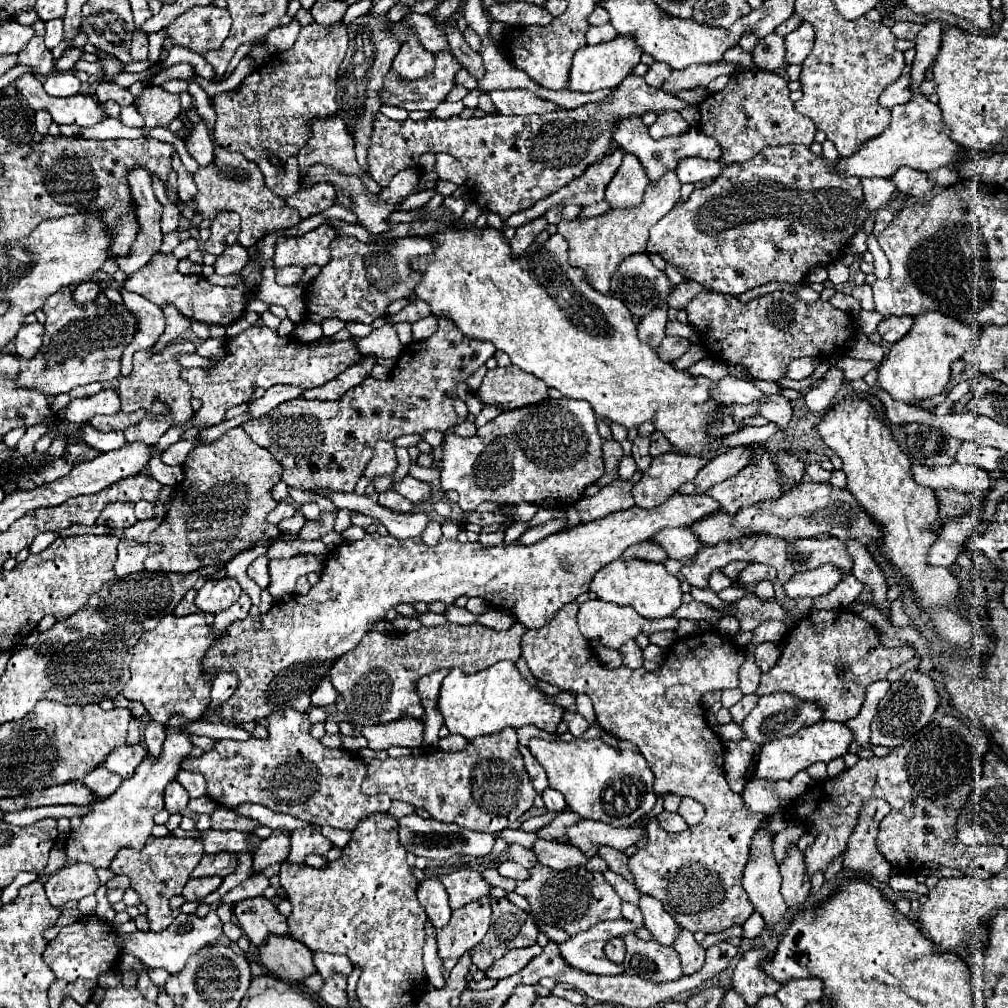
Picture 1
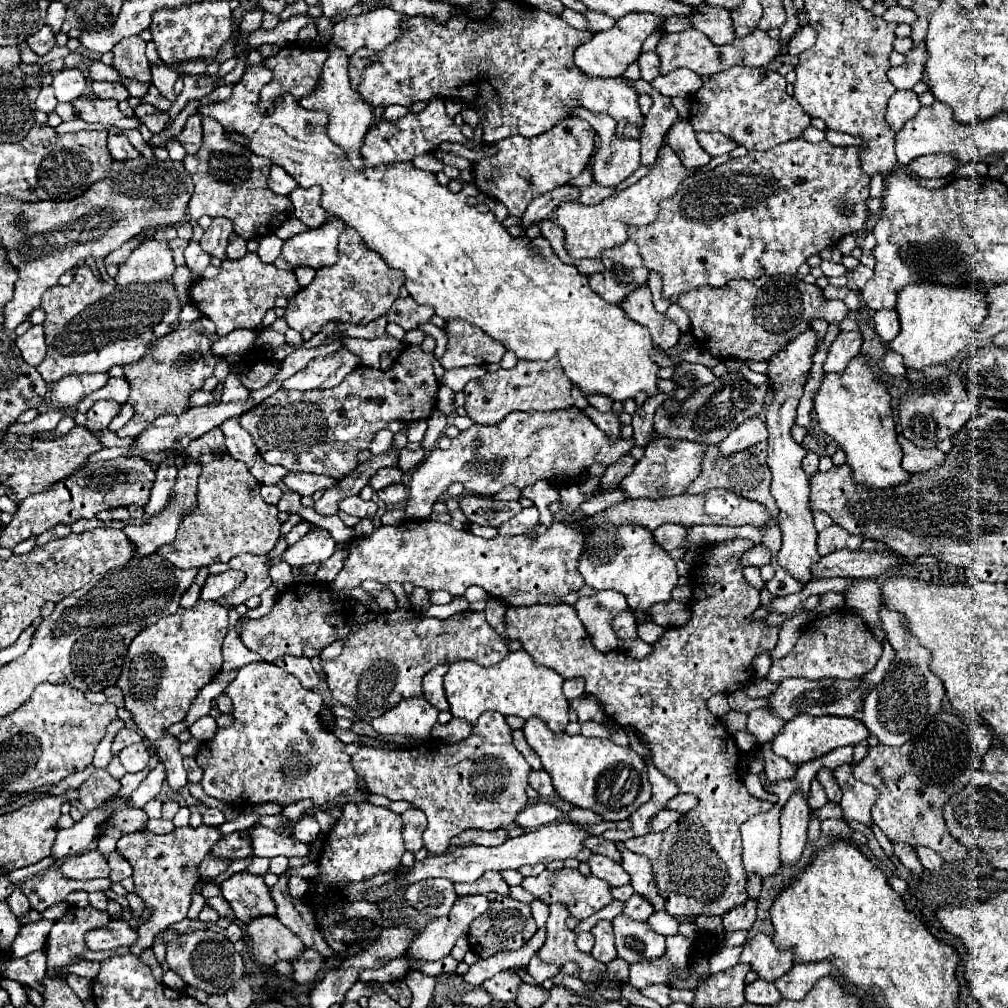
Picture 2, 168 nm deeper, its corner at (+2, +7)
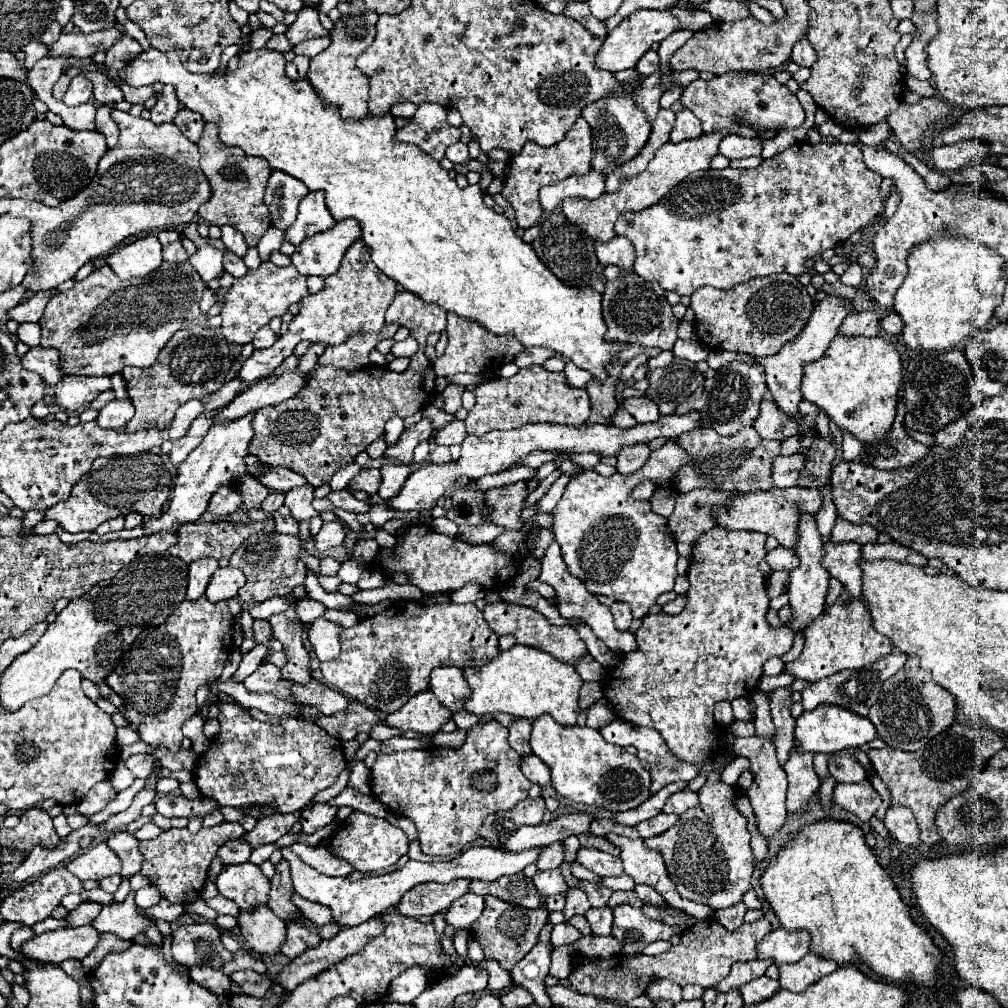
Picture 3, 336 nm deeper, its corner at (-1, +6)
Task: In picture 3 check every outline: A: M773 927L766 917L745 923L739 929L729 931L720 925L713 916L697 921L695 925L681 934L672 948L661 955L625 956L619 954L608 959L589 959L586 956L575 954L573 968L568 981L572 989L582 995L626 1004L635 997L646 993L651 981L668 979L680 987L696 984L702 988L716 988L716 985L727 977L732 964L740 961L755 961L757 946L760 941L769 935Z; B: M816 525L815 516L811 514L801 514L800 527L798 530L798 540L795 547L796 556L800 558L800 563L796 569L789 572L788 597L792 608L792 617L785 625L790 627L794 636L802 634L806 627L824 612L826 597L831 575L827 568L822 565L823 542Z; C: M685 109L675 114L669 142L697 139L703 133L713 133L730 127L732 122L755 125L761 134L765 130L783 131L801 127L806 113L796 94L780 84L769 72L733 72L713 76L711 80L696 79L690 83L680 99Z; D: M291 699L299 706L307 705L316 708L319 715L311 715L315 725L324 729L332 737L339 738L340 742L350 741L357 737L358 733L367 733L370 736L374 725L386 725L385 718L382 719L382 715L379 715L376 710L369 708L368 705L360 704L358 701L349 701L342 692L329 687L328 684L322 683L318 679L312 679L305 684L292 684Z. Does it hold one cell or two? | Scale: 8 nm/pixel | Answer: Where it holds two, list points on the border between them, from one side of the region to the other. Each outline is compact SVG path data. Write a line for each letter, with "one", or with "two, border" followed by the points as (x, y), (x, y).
A: one
B: one
C: two, border (685, 109), (687, 108), (699, 120), (703, 132)
D: two, border (350, 701), (342, 710), (330, 715), (319, 714)

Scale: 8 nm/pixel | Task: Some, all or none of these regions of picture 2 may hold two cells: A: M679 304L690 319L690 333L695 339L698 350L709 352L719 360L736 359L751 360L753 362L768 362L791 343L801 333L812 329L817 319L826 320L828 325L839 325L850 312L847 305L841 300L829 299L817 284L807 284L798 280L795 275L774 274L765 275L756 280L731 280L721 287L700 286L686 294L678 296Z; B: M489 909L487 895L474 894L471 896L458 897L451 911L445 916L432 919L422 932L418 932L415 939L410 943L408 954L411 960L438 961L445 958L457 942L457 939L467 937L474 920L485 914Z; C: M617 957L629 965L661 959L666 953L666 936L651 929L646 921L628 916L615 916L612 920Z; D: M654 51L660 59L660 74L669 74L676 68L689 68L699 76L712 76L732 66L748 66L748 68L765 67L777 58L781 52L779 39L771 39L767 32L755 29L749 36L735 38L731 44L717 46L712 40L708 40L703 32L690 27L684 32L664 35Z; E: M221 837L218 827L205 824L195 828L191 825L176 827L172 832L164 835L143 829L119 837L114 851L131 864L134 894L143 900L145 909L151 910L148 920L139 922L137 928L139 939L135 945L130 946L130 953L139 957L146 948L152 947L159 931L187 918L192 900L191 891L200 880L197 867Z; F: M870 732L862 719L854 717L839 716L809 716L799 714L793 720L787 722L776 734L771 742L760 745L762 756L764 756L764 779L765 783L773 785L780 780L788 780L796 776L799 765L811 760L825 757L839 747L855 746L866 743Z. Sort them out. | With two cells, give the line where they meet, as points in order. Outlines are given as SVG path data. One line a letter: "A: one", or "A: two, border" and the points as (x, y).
A: one
B: one
C: one
D: one
E: one
F: two, border (770, 742), (772, 751), (776, 755), (780, 755), (791, 763), (798, 765)

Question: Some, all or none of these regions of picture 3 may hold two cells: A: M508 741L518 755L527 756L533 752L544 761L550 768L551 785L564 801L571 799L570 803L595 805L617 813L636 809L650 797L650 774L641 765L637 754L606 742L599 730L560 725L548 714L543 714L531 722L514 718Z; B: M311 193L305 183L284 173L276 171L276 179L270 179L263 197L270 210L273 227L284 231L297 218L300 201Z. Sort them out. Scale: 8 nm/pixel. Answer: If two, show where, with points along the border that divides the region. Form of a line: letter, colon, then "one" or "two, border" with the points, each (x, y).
A: two, border (531, 722), (528, 744), (532, 751)
B: one

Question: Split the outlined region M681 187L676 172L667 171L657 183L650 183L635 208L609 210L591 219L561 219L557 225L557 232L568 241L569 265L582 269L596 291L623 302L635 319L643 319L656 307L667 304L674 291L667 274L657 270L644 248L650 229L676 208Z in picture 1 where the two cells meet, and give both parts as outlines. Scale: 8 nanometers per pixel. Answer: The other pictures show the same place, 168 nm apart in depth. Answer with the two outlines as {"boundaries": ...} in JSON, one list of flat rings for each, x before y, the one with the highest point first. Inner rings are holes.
{"boundaries":[[[667,171,657,183,650,183,643,193,641,203,635,208,609,210,591,219,561,219,557,232,568,241,569,265,582,269,593,288,607,295,610,291,611,276,617,271,619,264,635,253,644,252,650,229,663,219,668,211,676,208,677,201,681,199,681,187,676,172]],[[645,252,635,253,630,257,625,258,619,268,610,279,610,291,614,299,619,299,624,303,628,311,631,311,635,319,643,319,646,315,651,313,656,307,661,307,667,304,674,287,671,285,667,274,658,271,657,268,651,263,651,258]]]}

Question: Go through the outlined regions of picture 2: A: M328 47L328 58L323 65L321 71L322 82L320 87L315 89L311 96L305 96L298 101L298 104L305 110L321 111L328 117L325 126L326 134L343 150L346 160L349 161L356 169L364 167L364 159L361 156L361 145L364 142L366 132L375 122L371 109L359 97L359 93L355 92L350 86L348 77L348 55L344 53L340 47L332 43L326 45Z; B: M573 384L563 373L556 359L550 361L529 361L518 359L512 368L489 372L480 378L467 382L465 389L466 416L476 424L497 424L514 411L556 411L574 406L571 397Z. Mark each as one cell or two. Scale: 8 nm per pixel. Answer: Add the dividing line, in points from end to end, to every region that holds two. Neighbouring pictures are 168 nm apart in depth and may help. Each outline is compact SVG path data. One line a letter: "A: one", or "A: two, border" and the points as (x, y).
A: one
B: one

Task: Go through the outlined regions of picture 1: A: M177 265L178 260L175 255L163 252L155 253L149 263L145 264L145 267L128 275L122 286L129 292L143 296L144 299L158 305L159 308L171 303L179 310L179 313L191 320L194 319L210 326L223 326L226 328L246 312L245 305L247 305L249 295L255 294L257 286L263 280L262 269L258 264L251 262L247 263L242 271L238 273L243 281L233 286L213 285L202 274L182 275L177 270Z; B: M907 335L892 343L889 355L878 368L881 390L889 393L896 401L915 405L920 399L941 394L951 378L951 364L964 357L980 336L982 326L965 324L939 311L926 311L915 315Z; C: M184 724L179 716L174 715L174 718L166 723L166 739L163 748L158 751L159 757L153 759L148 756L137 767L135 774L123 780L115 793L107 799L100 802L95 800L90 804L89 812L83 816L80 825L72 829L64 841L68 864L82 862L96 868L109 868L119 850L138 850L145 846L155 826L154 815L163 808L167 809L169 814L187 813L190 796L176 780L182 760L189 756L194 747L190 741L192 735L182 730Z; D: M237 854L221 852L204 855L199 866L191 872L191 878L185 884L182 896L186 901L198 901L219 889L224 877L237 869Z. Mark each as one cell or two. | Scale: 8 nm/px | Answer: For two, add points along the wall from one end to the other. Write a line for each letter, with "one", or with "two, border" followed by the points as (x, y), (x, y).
A: one
B: one
C: two, border (175, 780), (171, 780), (164, 787), (164, 807)
D: two, border (191, 878), (210, 875), (218, 875), (221, 878)

